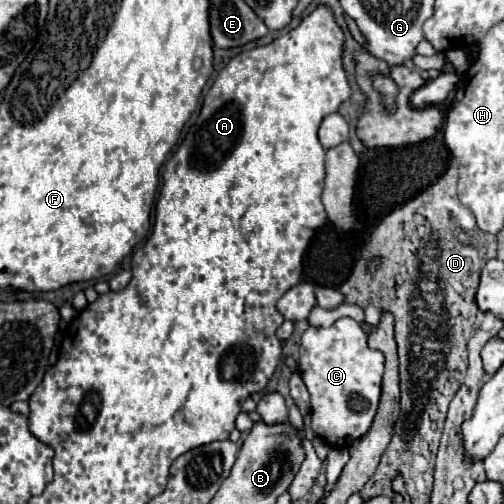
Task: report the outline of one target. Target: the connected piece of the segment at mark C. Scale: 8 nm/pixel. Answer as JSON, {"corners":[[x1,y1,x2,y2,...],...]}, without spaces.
{"corners":[[341,317,327,329,309,327,299,353,299,375,311,395,311,429,329,445,348,448,373,423,381,397,383,355,367,347,363,327,351,317]]}

